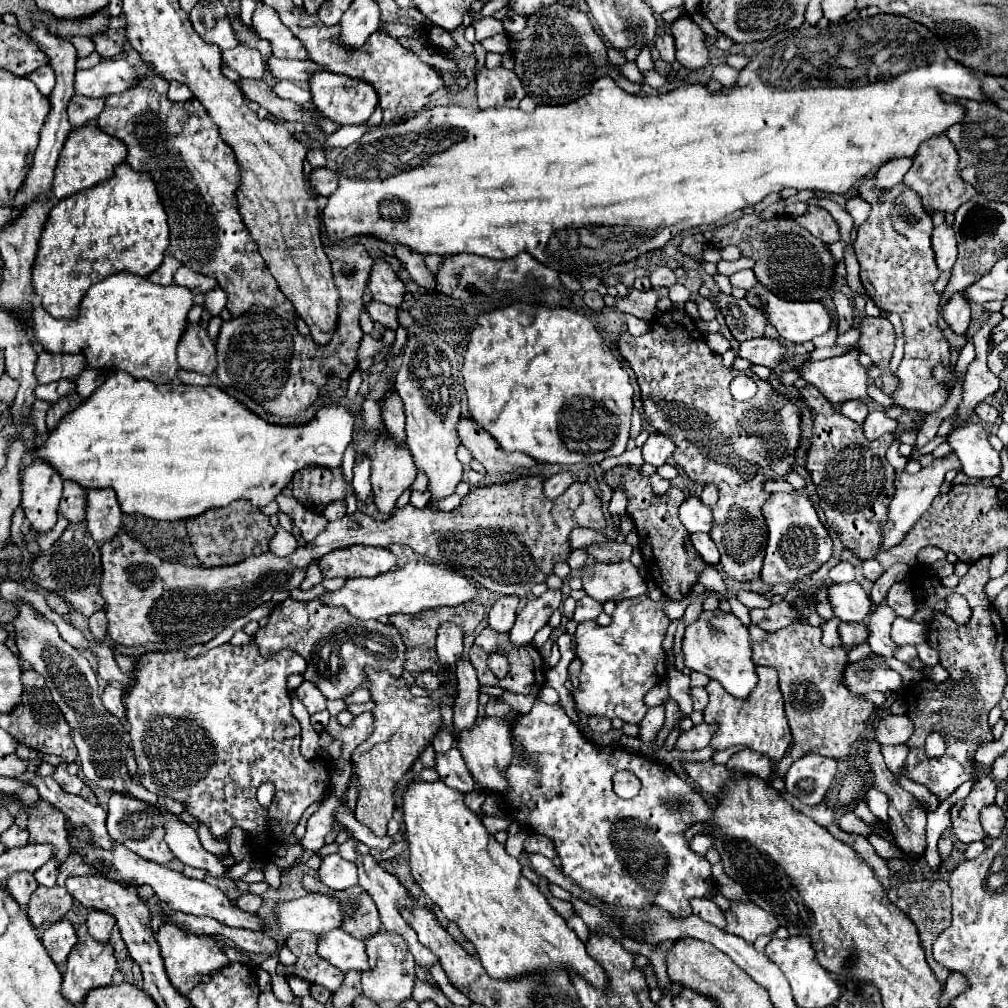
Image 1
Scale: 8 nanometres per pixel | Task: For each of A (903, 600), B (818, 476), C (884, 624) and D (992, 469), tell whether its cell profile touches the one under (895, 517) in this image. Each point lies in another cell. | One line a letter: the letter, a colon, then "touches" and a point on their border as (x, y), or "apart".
A: apart
B: touches (887, 510)
C: apart
D: touches (958, 459)

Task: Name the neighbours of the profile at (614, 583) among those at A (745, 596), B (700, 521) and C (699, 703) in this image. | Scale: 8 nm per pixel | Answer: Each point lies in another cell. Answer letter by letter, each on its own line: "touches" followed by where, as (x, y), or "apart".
A: apart
B: apart
C: apart

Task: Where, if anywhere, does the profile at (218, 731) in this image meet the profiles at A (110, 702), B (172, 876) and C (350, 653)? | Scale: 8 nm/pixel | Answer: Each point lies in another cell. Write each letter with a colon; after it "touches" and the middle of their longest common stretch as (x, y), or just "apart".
A: touches (123, 704)
B: apart
C: touches (282, 650)

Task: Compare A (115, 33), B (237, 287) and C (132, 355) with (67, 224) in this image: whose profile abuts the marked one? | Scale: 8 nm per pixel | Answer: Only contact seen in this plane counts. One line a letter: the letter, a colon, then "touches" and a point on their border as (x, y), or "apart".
A: apart
B: touches (159, 198)
C: touches (86, 293)

